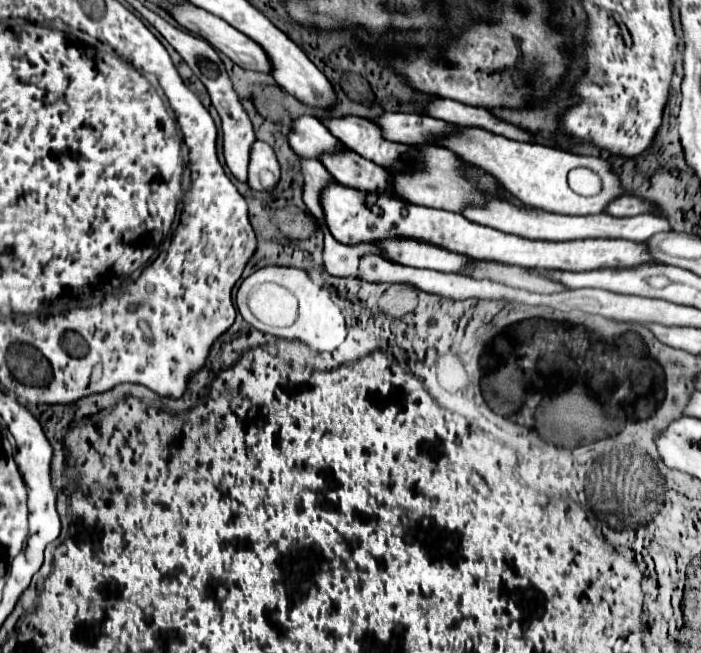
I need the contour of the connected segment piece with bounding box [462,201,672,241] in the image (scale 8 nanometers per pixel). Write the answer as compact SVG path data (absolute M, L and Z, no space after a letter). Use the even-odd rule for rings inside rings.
M490 201L486 207L472 207L462 213L466 219L494 227L504 233L520 235L526 239L546 239L546 241L570 241L570 239L630 239L630 241L648 241L654 233L666 233L672 231L670 225L656 215L636 215L636 217L612 217L608 213L600 215L584 215L584 217L572 217L572 215L558 215L558 213L546 213L546 211L528 211L518 209L512 203L506 201Z

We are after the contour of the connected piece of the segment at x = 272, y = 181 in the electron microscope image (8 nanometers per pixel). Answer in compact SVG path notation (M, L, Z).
M256 141L252 147L252 159L250 159L250 175L248 185L254 191L272 191L280 181L280 163L276 159L274 149L264 143Z

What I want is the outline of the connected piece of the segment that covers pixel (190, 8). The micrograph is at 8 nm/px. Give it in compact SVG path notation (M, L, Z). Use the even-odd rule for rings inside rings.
M182 5L182 7L174 7L170 11L170 15L182 25L186 27L190 33L194 33L196 37L208 41L216 51L222 51L226 57L230 57L236 65L240 65L242 69L250 69L250 71L260 71L260 73L270 73L270 59L266 57L266 51L262 51L262 47L258 47L256 41L250 41L250 37L246 37L244 33L240 33L238 29L234 29L232 25L228 25L224 19L194 7L194 5Z

